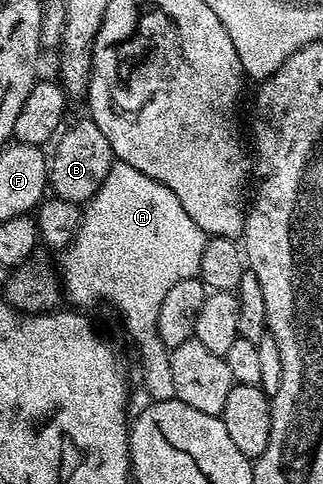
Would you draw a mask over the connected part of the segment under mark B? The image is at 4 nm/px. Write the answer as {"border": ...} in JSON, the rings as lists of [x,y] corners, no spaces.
{"border":[[[92,119],[83,120],[68,127],[56,138],[53,155],[51,151],[49,166],[49,184],[52,194],[67,203],[83,205],[93,199],[100,185],[113,167],[115,156],[107,137],[103,137],[99,127]]]}

